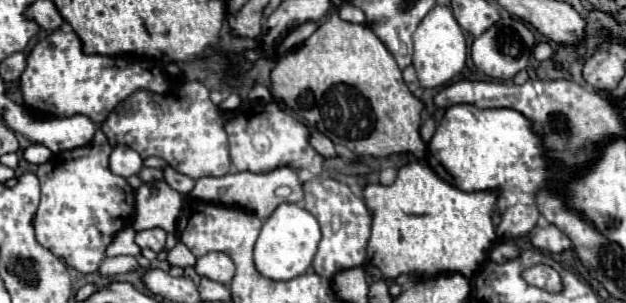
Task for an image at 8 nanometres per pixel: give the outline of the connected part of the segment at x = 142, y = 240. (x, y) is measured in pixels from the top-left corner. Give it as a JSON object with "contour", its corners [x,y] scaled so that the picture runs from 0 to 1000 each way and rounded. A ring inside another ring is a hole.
{"contour":[[[241,752],[241,759],[219,766],[216,799],[219,799],[225,818],[244,818],[248,832],[254,832],[254,825],[264,812],[265,782],[267,769],[264,759],[257,759],[257,752]]]}

